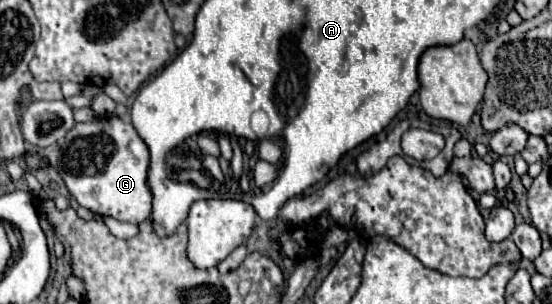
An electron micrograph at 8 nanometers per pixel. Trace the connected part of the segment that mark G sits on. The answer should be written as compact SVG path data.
M111 115L91 123L77 123L61 143L59 175L77 203L103 217L127 223L143 223L151 215L151 193L147 187L149 151L131 123Z

